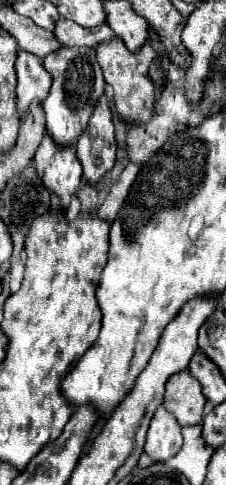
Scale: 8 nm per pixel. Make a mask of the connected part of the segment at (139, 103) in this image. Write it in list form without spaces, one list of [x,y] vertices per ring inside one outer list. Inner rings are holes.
[[[112,38],[110,42],[102,42],[96,46],[96,58],[102,66],[104,80],[114,88],[114,106],[122,120],[146,122],[152,116],[152,108],[156,104],[156,88],[148,82],[148,66],[152,58],[156,58],[156,50],[150,44],[144,44],[138,52],[130,52],[120,38]]]

